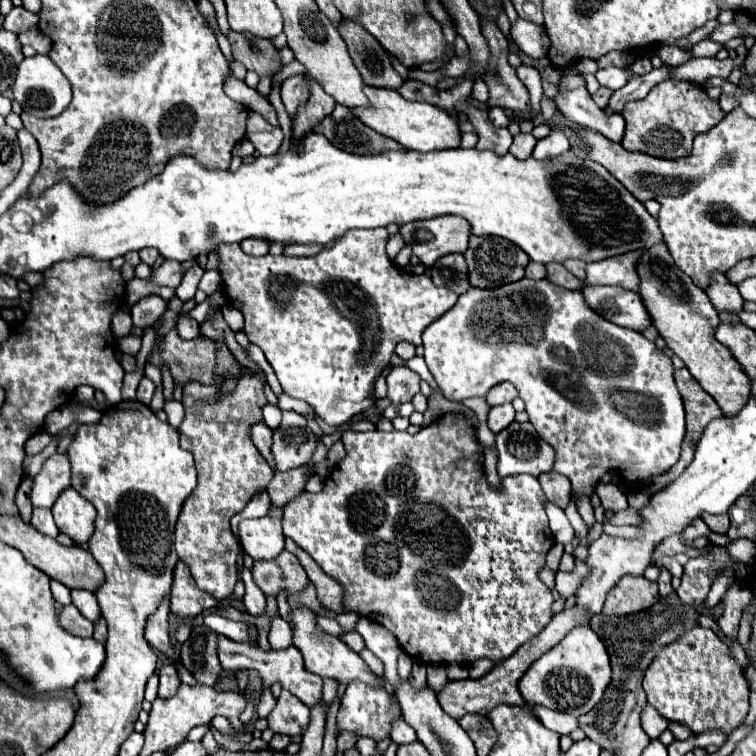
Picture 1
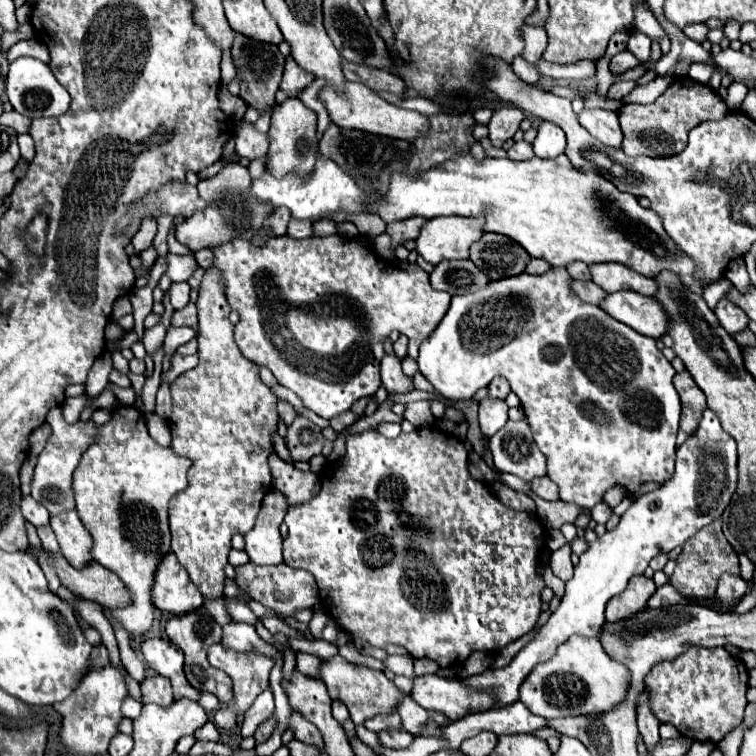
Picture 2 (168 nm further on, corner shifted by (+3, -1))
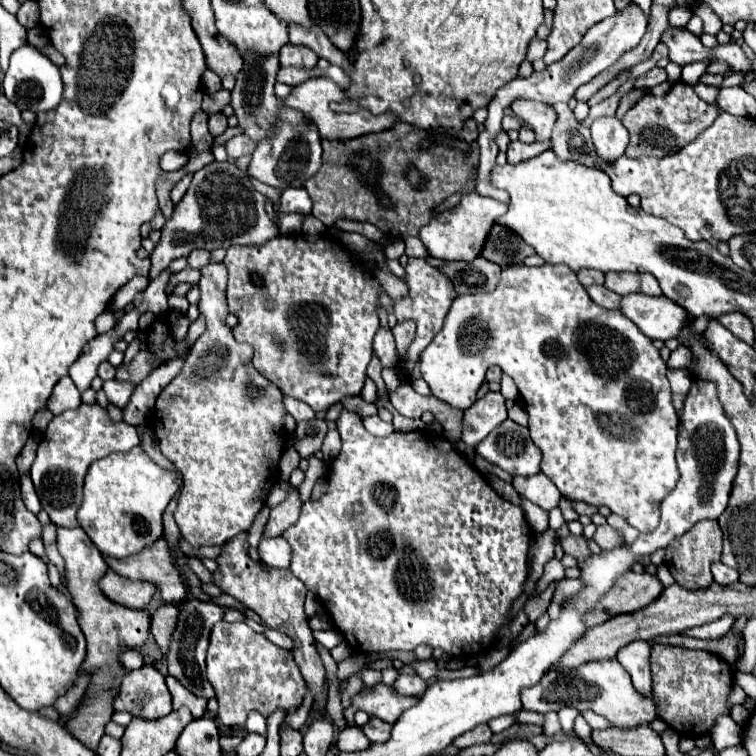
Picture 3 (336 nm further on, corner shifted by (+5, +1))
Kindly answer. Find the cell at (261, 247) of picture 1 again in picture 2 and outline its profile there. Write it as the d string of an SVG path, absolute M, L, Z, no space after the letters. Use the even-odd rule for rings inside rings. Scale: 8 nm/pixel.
M280 207L280 209L276 209L276 211L272 213L272 217L270 217L270 221L268 221L268 227L272 229L274 235L284 235L288 221L290 221L290 209Z

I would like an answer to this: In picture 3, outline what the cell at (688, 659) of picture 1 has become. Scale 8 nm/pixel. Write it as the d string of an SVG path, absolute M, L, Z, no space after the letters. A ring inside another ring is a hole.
M652 645L652 687L658 717L678 735L698 739L712 731L720 715L728 715L728 695L734 685L732 667L710 651L694 651L676 645Z

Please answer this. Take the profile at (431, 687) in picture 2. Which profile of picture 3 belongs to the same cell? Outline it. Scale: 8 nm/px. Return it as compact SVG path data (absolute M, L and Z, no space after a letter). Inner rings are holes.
M402 673L396 683L394 683L394 689L398 689L402 695L410 695L410 697L422 697L428 689L428 683L418 677L418 675L406 675Z

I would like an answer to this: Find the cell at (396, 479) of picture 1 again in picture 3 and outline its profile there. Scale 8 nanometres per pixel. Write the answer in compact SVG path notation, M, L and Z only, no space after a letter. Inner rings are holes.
M342 411L338 421L338 431L342 437L342 449L338 457L330 465L328 473L328 491L318 499L318 501L308 501L302 505L300 519L284 531L284 539L288 541L292 549L292 561L290 569L292 573L304 581L308 591L318 595L320 603L324 609L330 613L332 623L336 625L338 631L344 633L348 645L356 653L368 653L368 651L412 651L418 645L430 645L432 649L442 649L448 655L454 657L470 657L478 655L494 645L498 639L498 633L502 627L510 623L510 609L512 603L522 595L528 567L526 567L526 555L528 555L528 545L532 541L530 537L530 527L524 519L524 513L518 505L512 505L504 497L500 497L488 483L486 479L462 457L456 453L454 445L442 437L434 437L422 431L412 431L412 433L398 433L394 431L388 437L376 437L370 435L362 419L352 413L352 411Z

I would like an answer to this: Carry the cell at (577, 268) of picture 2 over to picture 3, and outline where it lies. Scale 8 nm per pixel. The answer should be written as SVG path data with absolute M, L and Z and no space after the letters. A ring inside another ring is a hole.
M580 269L576 275L578 275L578 281L580 281L584 287L594 285L594 283L598 283L598 285L604 283L604 273L600 273L600 271L596 271L596 269Z

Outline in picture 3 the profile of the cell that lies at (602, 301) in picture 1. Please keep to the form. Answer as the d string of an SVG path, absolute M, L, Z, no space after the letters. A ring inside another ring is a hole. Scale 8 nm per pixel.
M624 295L620 303L620 311L636 323L636 327L650 339L672 339L678 337L682 327L686 325L688 311L670 301L668 297L650 297L650 295Z

